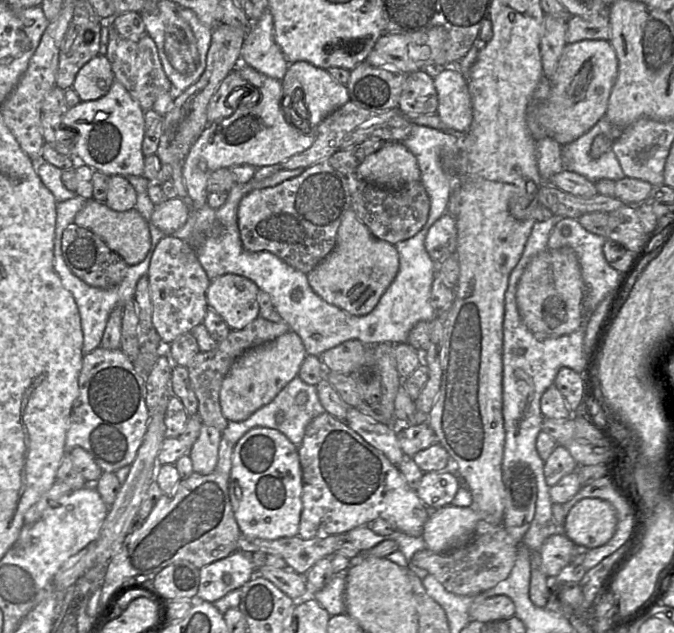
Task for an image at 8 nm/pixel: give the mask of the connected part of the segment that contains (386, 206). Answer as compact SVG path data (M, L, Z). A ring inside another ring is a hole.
M379 138L367 139L350 149L338 150L330 157L306 168L298 177L246 194L237 210L238 227L244 249L249 252L271 252L291 267L307 274L334 249L338 228L344 213L349 209L355 211L357 217L377 239L396 245L414 237L426 224L431 205L421 180L399 190L392 190L373 185L357 176L358 166L385 143L386 141Z

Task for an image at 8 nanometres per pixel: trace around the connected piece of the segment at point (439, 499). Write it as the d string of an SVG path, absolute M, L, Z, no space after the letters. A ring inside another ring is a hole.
M446 469L424 473L415 492L430 510L436 510L451 504L460 486L456 473Z

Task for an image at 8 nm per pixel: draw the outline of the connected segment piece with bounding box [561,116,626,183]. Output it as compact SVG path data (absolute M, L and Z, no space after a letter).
M604 116L589 131L572 143L563 145L561 155L563 168L578 173L593 183L601 179L618 181L625 178L619 160L611 149L599 158L590 155L592 143L596 136L605 134L615 140L622 130L616 128Z

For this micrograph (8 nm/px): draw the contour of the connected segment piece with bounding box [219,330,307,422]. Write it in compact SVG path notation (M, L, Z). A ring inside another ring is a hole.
M291 330L244 352L233 362L221 384L219 401L223 416L228 421L240 422L271 402L298 375L306 355L302 339Z

